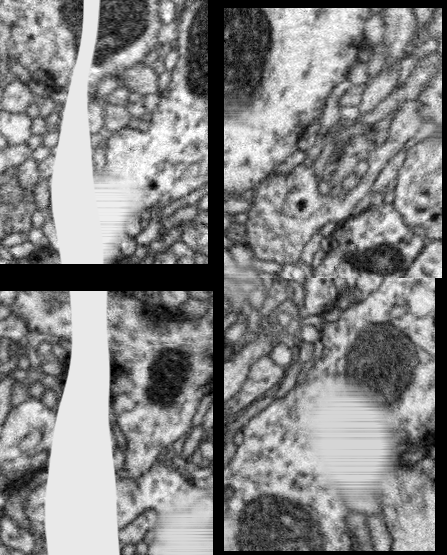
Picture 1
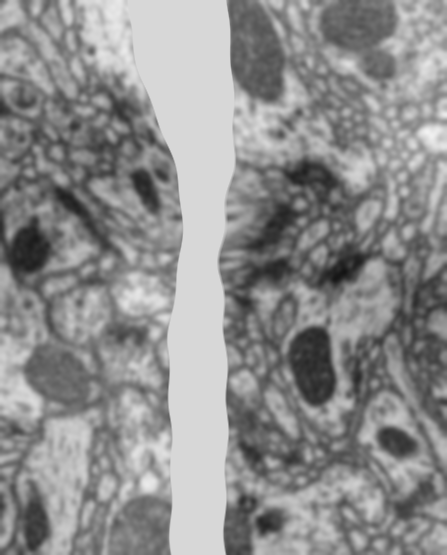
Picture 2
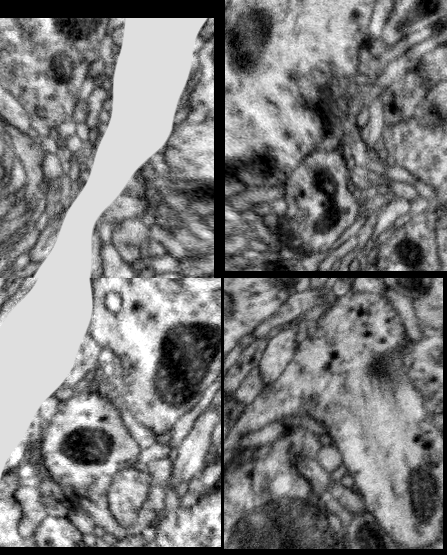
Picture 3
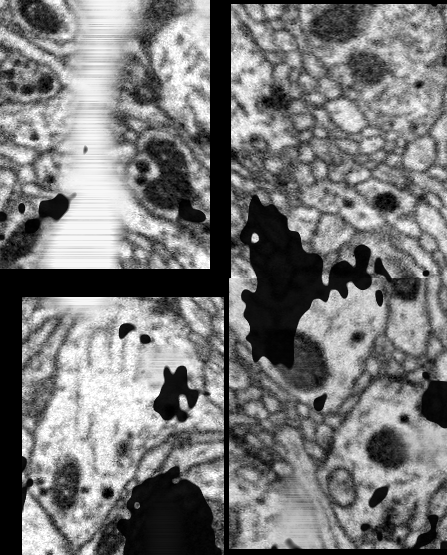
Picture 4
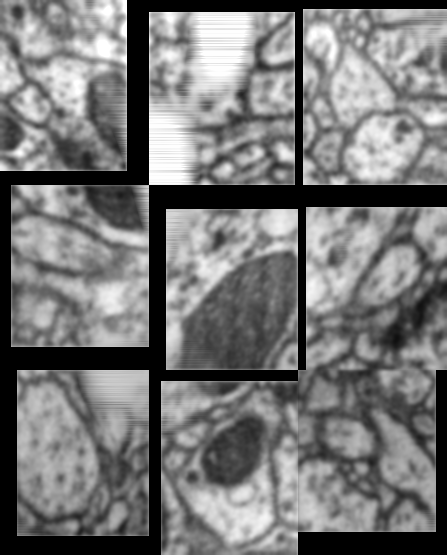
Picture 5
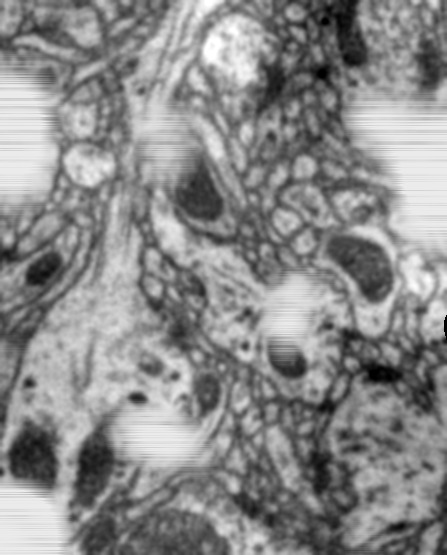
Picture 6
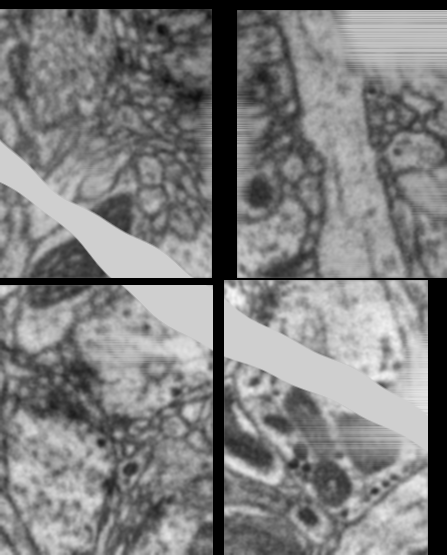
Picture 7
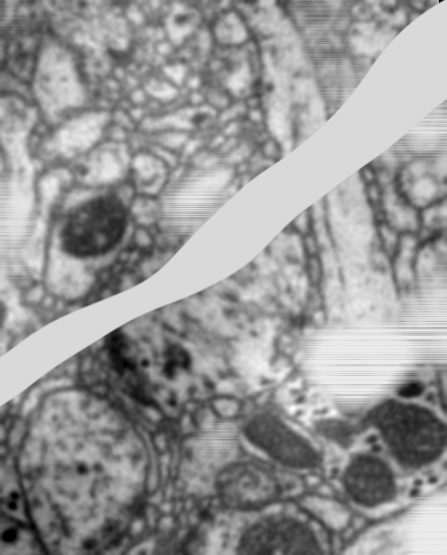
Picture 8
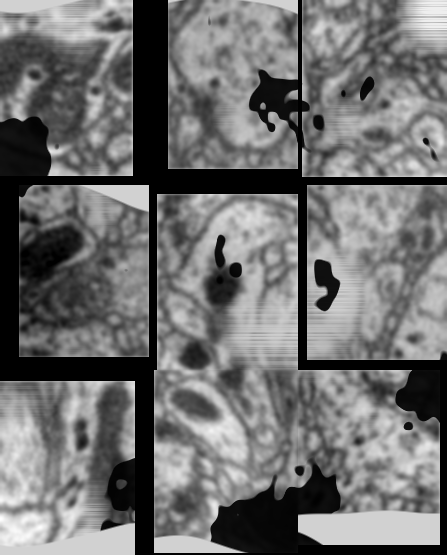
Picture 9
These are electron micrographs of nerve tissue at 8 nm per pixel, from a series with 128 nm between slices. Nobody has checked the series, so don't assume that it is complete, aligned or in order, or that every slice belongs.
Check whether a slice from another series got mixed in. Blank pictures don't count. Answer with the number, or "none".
5

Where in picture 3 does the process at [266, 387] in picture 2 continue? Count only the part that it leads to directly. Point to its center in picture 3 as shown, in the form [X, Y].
[192, 452]

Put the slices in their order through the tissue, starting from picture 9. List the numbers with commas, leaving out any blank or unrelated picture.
9, 8, 7, 6, 4, 3, 2, 1

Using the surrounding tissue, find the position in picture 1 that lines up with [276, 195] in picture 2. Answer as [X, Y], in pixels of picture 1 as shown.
[233, 205]

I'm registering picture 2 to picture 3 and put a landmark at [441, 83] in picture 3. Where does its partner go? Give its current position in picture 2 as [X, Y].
[14, 74]

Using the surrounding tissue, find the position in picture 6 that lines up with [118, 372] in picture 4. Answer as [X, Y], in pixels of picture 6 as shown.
[99, 373]

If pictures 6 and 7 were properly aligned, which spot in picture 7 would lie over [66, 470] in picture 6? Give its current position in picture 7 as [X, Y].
[345, 462]

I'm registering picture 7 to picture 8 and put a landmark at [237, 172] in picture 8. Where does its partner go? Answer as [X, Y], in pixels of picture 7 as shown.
[266, 189]

